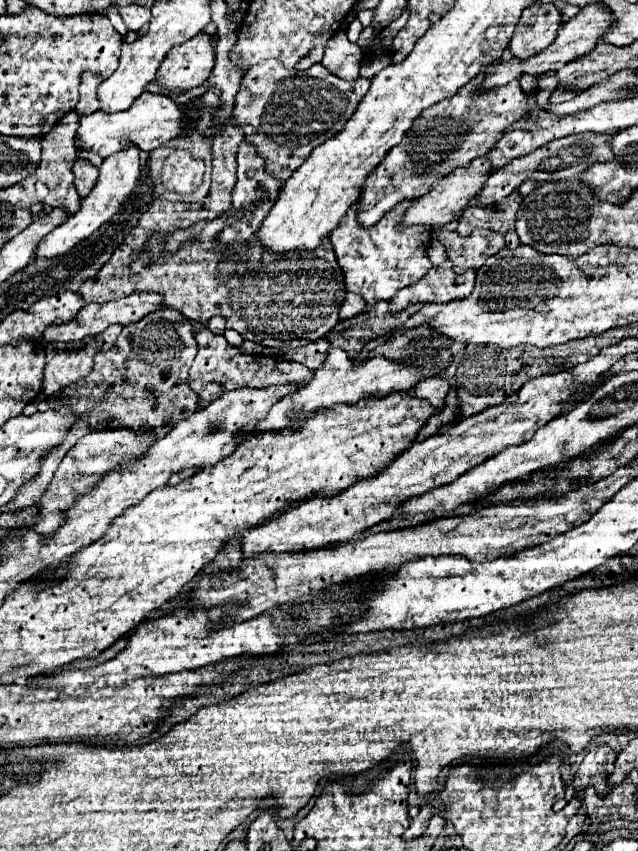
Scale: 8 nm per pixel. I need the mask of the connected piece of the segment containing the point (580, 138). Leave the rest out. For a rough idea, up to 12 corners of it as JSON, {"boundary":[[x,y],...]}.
{"boundary":[[568,135],[512,159],[476,199],[500,203],[524,181],[576,179],[614,159],[612,135]]}

